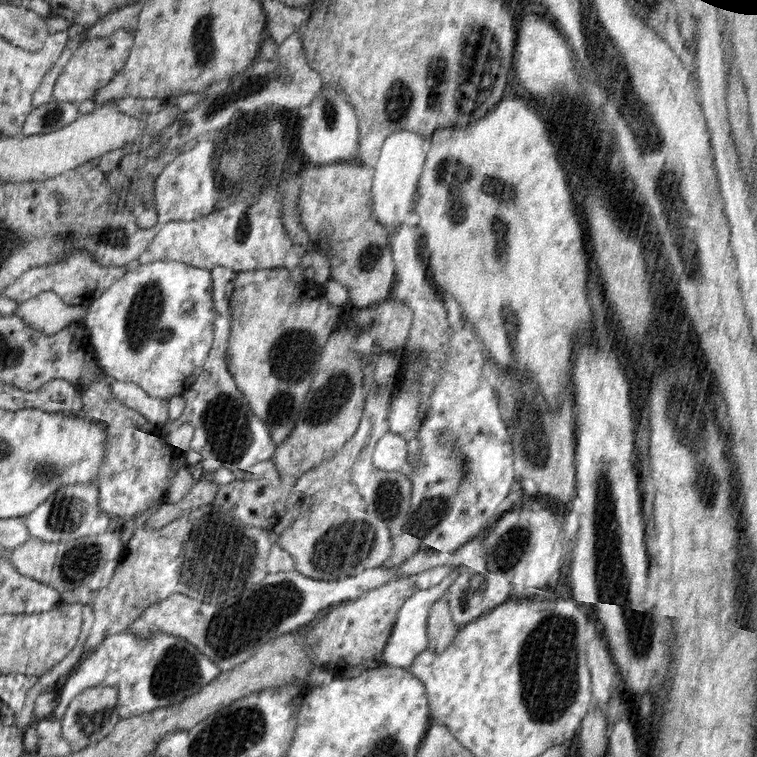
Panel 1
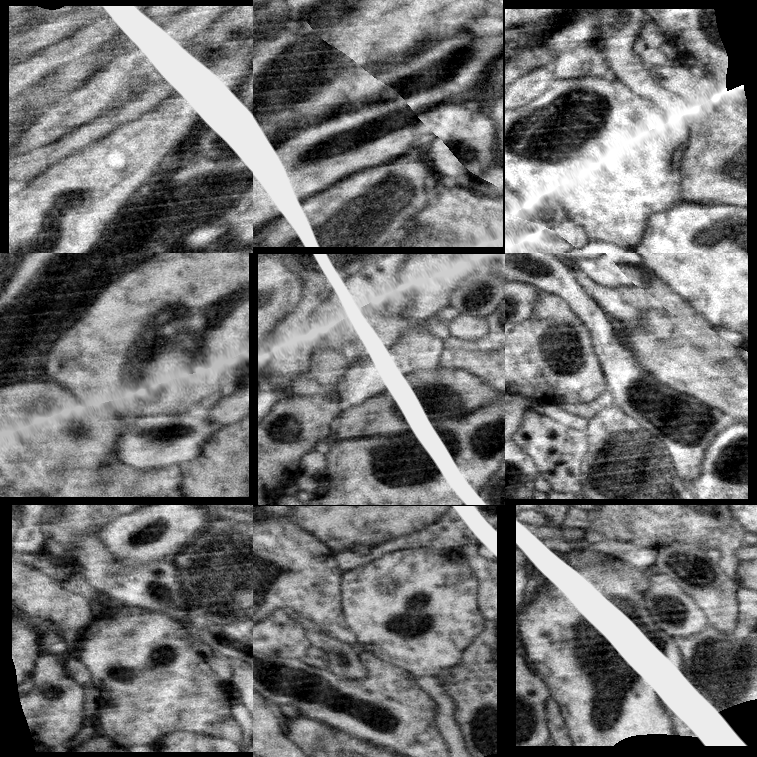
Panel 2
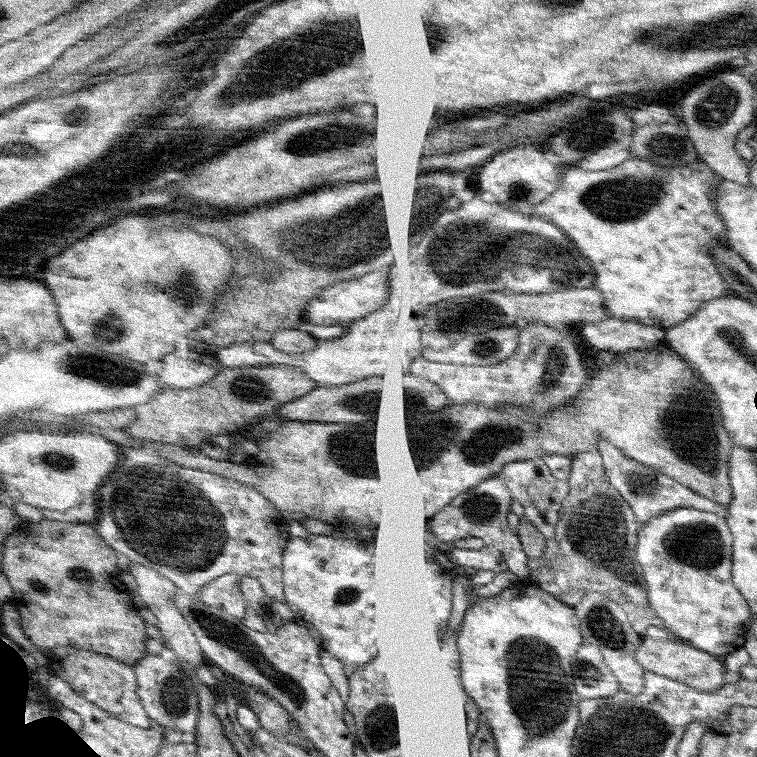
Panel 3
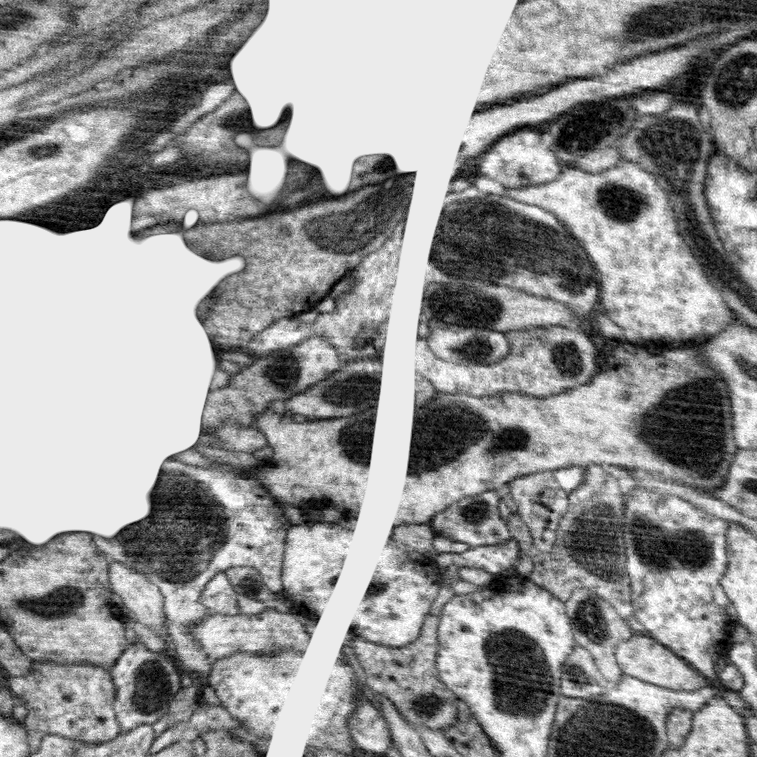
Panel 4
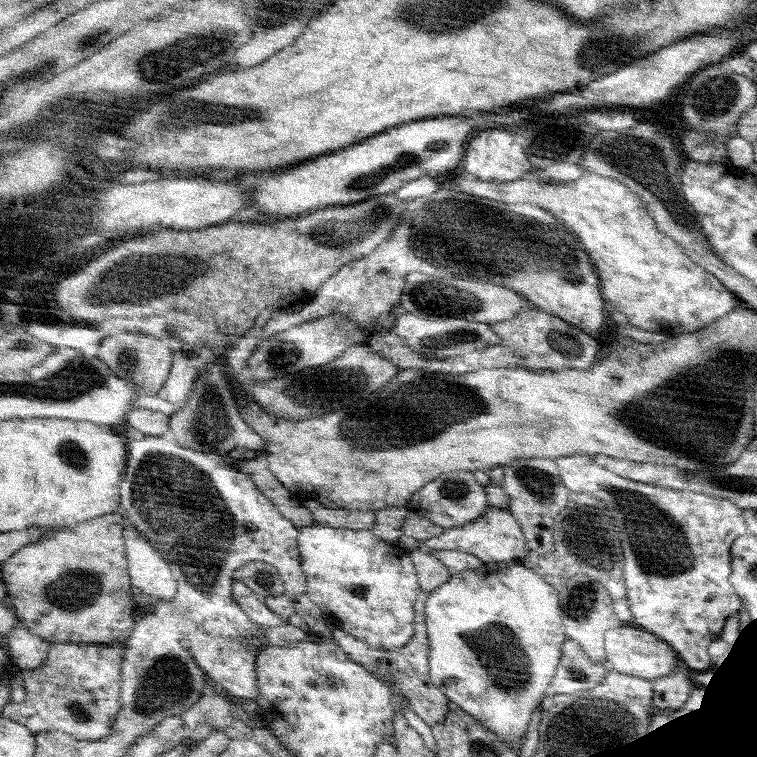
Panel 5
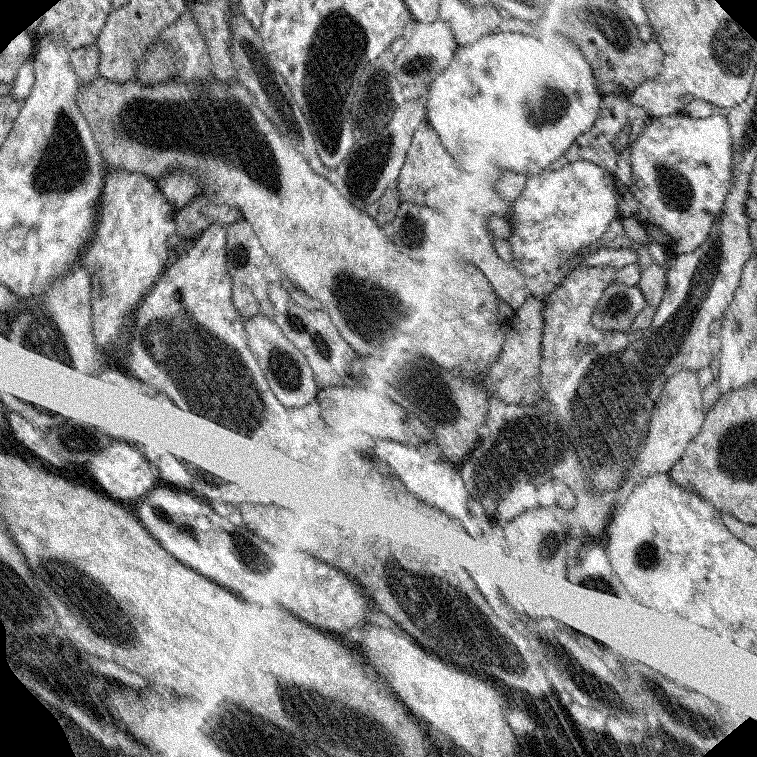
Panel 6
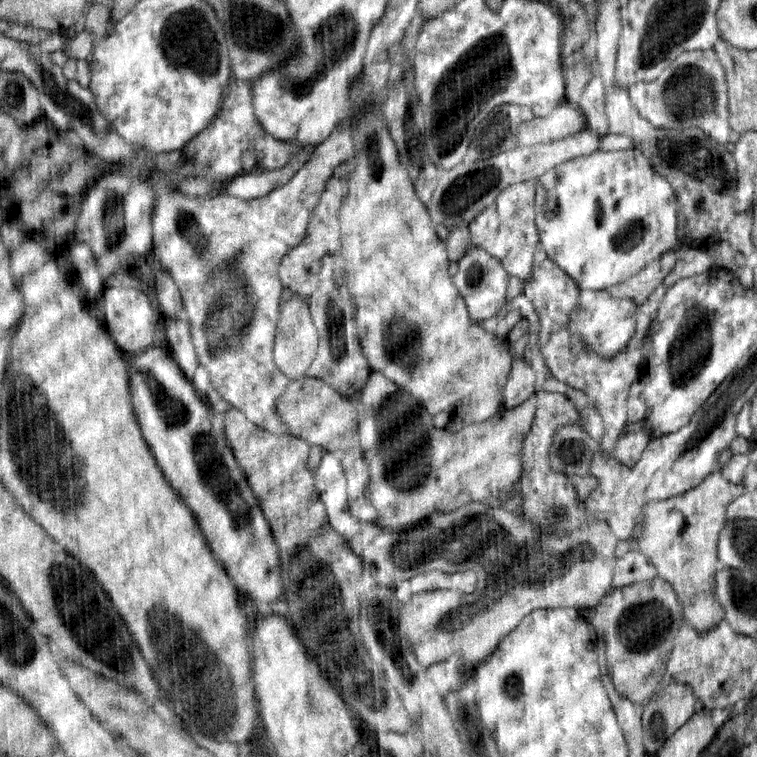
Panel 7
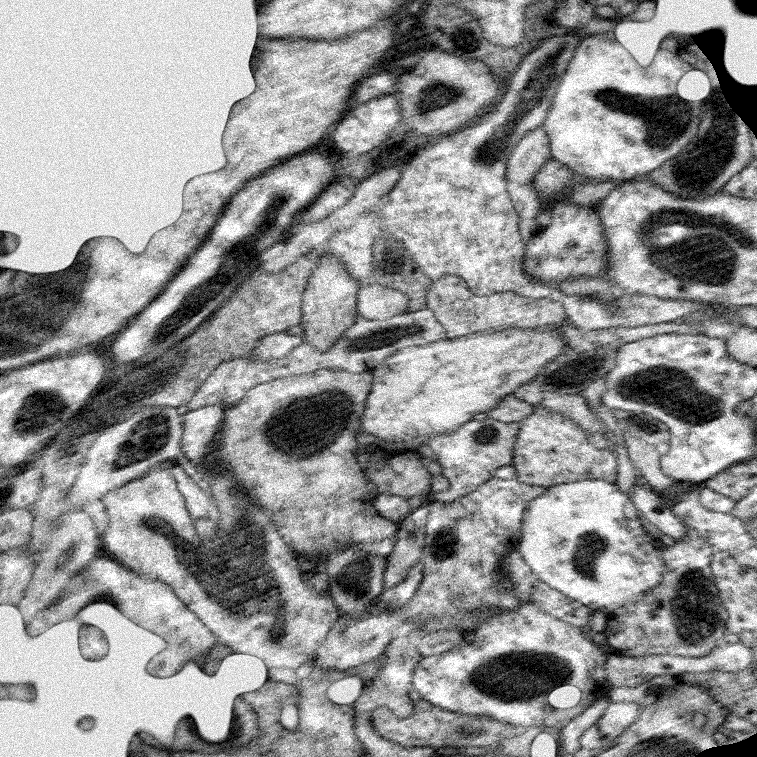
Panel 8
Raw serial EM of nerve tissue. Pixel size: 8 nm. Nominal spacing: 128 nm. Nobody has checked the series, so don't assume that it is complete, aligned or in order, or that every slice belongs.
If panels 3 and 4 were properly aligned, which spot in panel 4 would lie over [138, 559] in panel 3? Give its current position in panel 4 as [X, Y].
[128, 571]

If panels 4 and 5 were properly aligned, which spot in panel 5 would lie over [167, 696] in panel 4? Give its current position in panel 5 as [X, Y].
[192, 698]

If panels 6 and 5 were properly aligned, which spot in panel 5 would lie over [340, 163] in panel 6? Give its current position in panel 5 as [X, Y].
[567, 475]

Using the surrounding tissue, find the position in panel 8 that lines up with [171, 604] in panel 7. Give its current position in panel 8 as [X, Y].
[111, 247]

